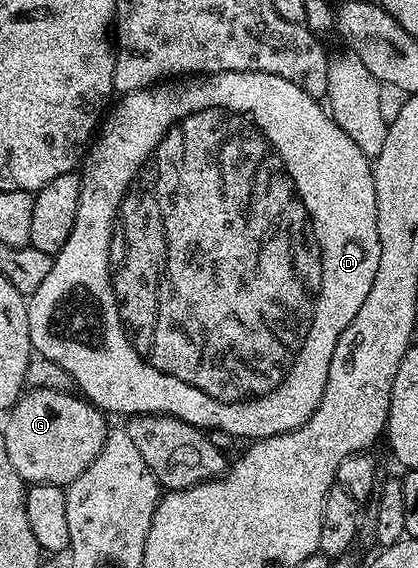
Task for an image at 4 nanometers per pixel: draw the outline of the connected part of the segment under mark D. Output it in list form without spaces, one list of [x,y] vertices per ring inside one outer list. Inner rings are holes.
[[[220,71],[216,75],[190,77],[185,81],[163,81],[153,87],[133,91],[130,95],[122,95],[119,100],[118,104],[115,102],[109,108],[108,114],[101,120],[100,130],[93,136],[84,156],[84,162],[81,164],[82,188],[80,209],[76,209],[76,225],[72,225],[72,233],[68,233],[68,241],[64,241],[64,249],[60,249],[58,254],[53,256],[54,264],[48,277],[44,277],[40,289],[36,289],[36,293],[29,296],[26,308],[31,348],[37,354],[48,357],[48,361],[56,361],[56,365],[63,367],[74,378],[74,387],[99,411],[109,413],[111,416],[112,414],[122,415],[121,417],[168,415],[171,419],[203,428],[207,432],[223,431],[237,438],[239,435],[240,438],[246,439],[245,441],[267,439],[304,425],[304,421],[312,417],[316,405],[320,405],[320,397],[324,397],[324,385],[328,385],[328,365],[332,361],[336,341],[340,341],[340,333],[348,329],[352,317],[356,317],[360,305],[364,305],[364,297],[368,297],[368,289],[372,289],[372,281],[376,281],[376,265],[380,265],[380,237],[376,229],[376,189],[371,160],[360,149],[360,145],[356,145],[356,141],[352,141],[352,137],[348,137],[348,133],[344,133],[340,125],[336,125],[329,110],[319,100],[304,93],[304,89],[292,85],[292,81],[284,81],[284,77],[276,77],[268,73]],[[234,115],[246,115],[247,121],[256,130],[262,131],[266,139],[234,139]]]

